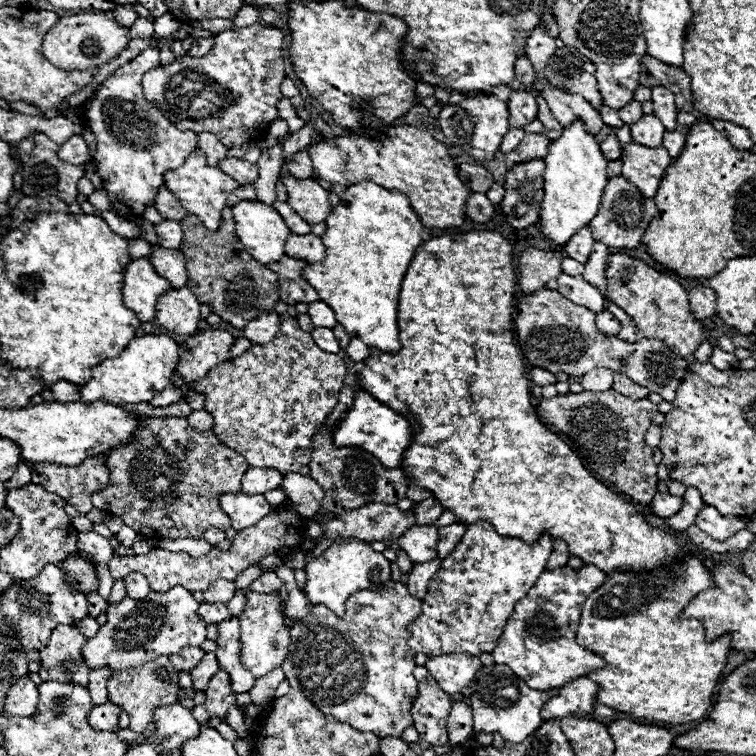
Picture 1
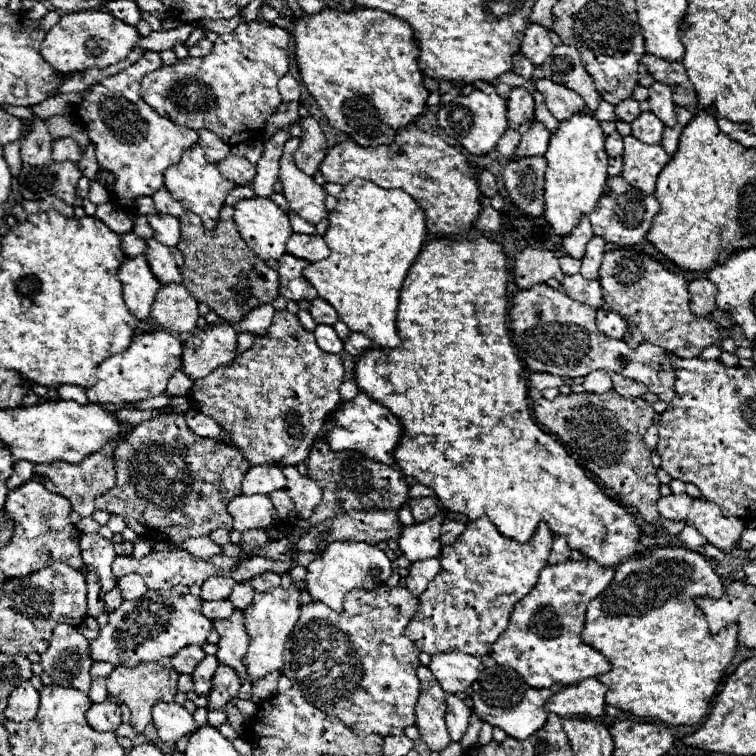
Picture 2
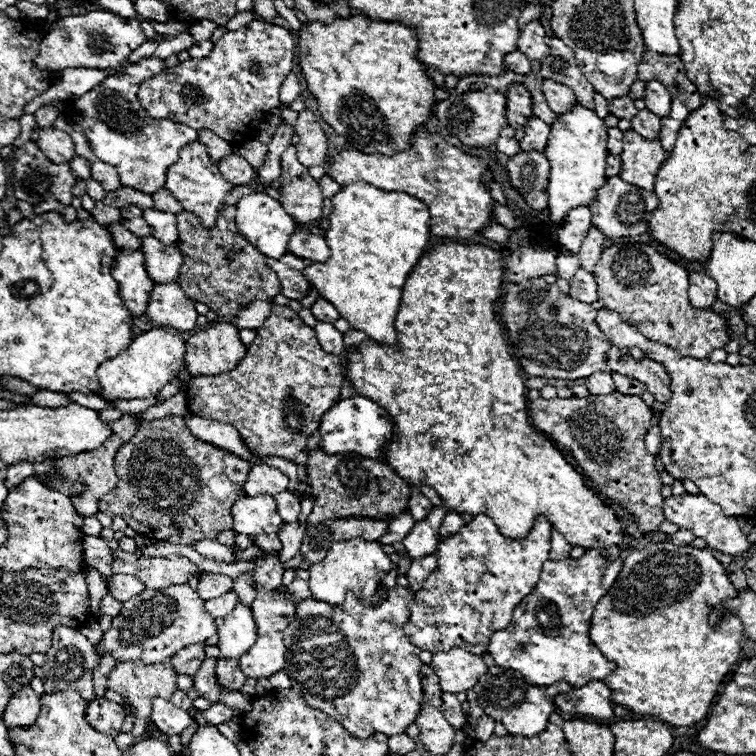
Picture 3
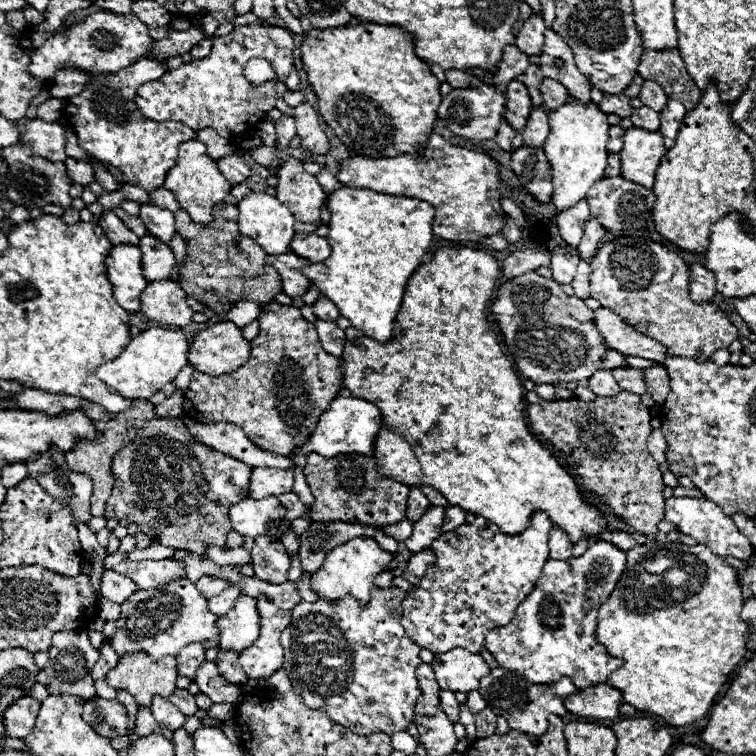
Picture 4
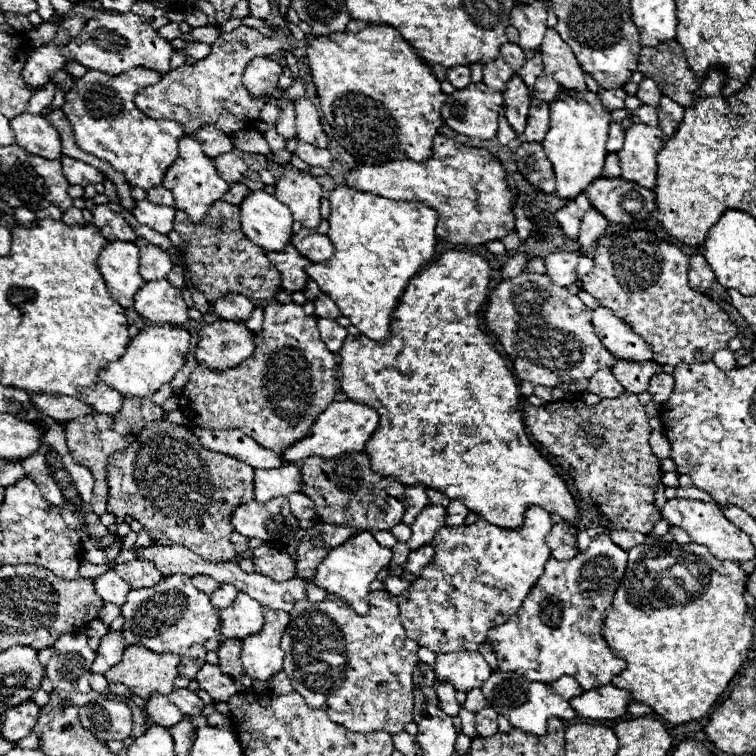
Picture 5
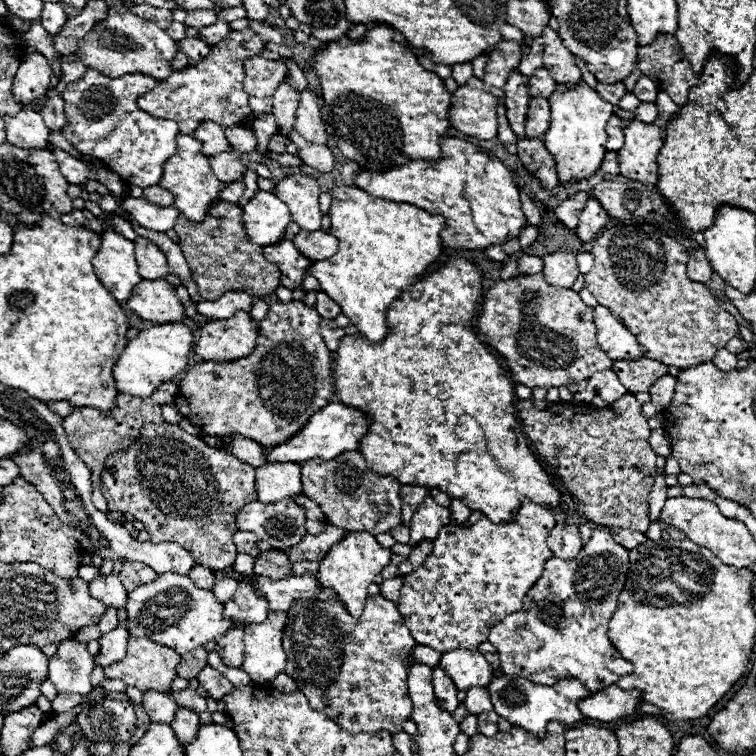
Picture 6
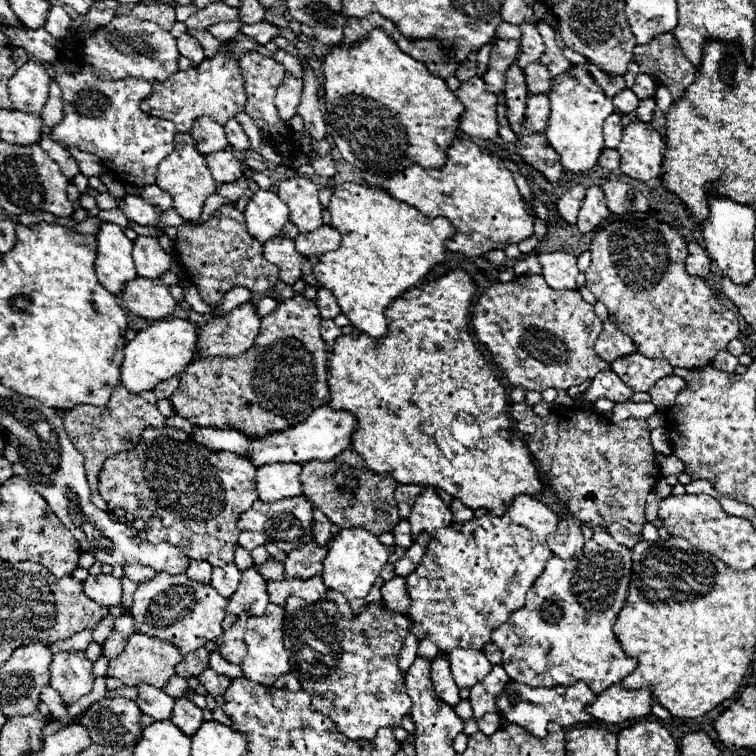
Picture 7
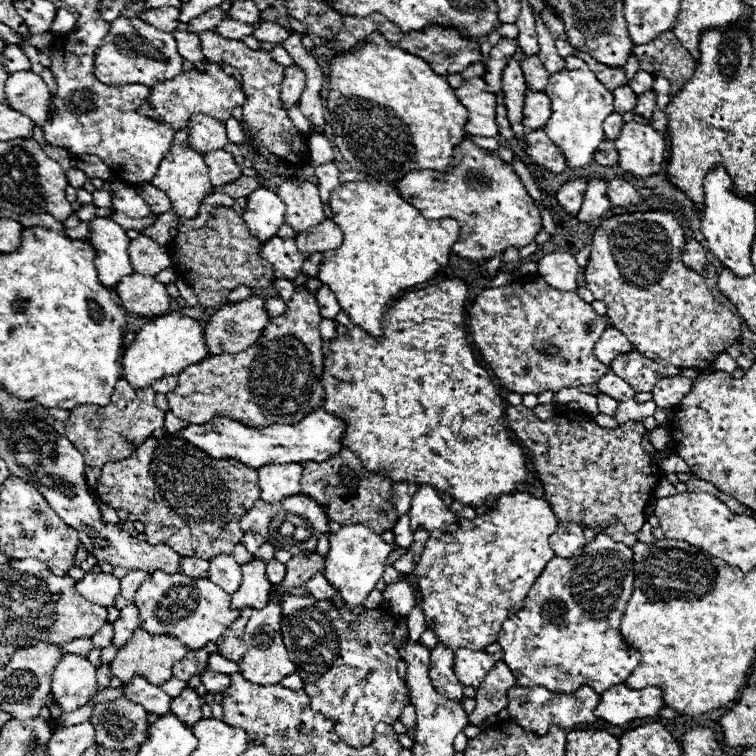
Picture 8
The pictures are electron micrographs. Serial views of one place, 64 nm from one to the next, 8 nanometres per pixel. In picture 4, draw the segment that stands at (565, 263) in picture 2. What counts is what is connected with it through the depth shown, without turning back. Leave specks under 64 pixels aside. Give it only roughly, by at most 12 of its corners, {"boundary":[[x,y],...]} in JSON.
{"boundary":[[554,254],[550,266],[554,280],[570,284],[580,256]]}

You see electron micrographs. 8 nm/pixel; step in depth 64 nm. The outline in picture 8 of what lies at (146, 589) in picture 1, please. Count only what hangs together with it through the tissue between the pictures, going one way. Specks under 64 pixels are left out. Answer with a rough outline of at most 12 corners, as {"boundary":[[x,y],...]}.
{"boundary":[[86,572],[76,582],[86,600],[114,606],[120,580]]}

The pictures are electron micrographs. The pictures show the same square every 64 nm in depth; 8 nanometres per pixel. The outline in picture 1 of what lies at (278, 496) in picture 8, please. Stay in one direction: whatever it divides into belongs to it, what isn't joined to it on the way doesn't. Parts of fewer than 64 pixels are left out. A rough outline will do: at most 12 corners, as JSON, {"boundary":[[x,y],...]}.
{"boundary":[[248,468],[244,494],[280,488],[282,474],[274,468]]}

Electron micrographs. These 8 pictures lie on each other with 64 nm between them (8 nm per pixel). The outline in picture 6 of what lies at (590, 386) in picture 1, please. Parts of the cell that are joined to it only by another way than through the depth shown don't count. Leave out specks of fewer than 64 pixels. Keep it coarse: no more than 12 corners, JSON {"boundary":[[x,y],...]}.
{"boundary":[[612,370],[596,372],[574,402],[590,404],[594,396],[606,402],[622,398],[628,390]]}

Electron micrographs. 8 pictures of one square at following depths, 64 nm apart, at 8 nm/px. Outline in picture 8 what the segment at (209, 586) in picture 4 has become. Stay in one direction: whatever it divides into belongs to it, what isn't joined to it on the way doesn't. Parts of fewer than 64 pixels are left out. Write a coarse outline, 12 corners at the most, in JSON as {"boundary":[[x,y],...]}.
{"boundary":[[182,558],[190,578],[208,578],[210,564],[202,558]]}

